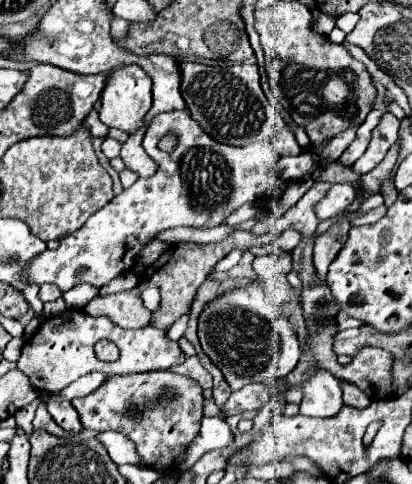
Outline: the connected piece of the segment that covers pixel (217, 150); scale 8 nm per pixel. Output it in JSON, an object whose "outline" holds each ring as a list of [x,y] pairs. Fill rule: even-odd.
{"outline":[[[172,110],[162,112],[152,118],[152,122],[146,128],[146,134],[142,138],[142,146],[146,154],[158,164],[158,172],[150,178],[136,180],[128,190],[124,190],[120,196],[114,196],[112,202],[108,202],[102,212],[96,212],[80,230],[60,240],[58,250],[46,250],[40,256],[36,256],[36,264],[32,264],[32,272],[28,272],[28,280],[36,280],[36,284],[56,284],[62,292],[74,288],[80,282],[88,282],[92,286],[102,288],[112,278],[116,278],[120,272],[132,268],[132,258],[146,246],[154,236],[166,228],[174,226],[196,226],[196,228],[212,228],[222,224],[222,220],[232,214],[236,208],[246,204],[248,200],[256,200],[262,196],[268,188],[286,188],[286,182],[278,182],[274,176],[274,166],[278,162],[278,156],[270,142],[264,144],[250,144],[244,148],[232,148],[226,144],[220,144],[212,140],[196,120],[188,114],[188,110]],[[174,132],[178,136],[178,148],[174,152],[160,152],[158,142],[164,134]]]}

